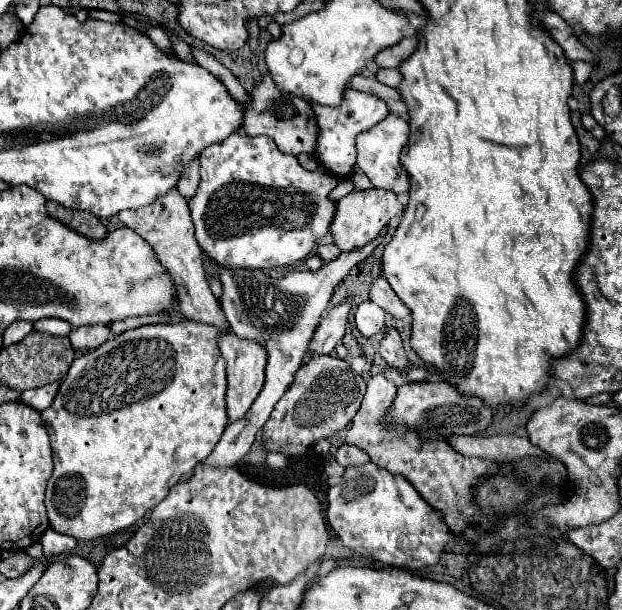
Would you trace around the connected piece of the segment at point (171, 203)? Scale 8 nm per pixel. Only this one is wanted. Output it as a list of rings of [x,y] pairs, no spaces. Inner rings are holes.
[[[172,187],[172,191],[168,191],[168,195],[160,195],[156,203],[150,203],[148,207],[138,207],[136,211],[120,211],[118,217],[126,227],[134,229],[136,233],[140,233],[142,239],[146,239],[146,243],[150,243],[156,257],[164,265],[164,269],[172,275],[172,281],[176,283],[182,317],[190,321],[210,323],[210,325],[216,325],[220,331],[228,331],[230,327],[228,327],[228,321],[224,319],[224,311],[210,291],[210,285],[202,267],[202,249],[196,243],[194,227],[190,221],[190,209],[186,199],[180,195],[180,191]]]

